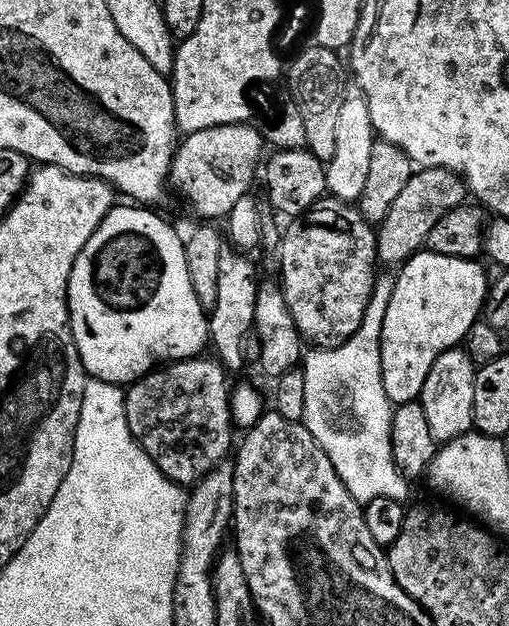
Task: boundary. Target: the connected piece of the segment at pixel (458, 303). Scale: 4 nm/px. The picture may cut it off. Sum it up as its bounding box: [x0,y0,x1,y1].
[380,248,488,403]

